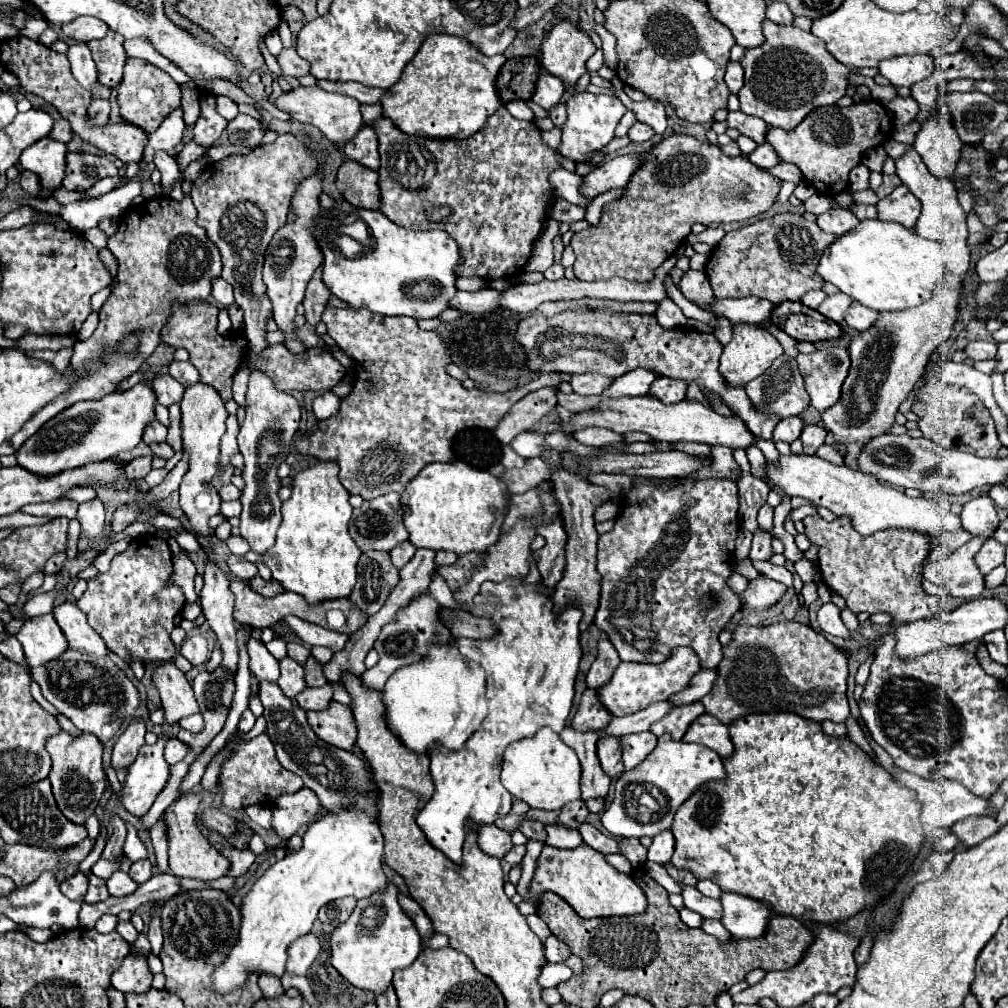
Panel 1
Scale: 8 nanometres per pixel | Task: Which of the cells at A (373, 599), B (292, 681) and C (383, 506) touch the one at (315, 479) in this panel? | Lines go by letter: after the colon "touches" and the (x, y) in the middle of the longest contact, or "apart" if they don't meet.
A: touches (356, 574)
B: apart
C: touches (351, 536)

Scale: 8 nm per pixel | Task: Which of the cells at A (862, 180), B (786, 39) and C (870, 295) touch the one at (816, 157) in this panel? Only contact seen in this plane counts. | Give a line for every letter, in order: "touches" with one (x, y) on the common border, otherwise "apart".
A: touches (849, 173)
B: touches (802, 119)
C: apart

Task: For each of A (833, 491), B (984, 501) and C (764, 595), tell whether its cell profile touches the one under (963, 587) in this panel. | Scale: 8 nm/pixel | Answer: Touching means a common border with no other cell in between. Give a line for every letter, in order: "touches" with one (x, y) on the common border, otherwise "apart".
A: touches (963, 544)
B: touches (980, 534)
C: apart

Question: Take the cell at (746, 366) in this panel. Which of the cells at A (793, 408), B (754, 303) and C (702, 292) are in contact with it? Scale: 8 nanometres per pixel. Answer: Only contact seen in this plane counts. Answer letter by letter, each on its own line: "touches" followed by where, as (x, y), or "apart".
A: touches (764, 371)
B: touches (748, 322)
C: apart

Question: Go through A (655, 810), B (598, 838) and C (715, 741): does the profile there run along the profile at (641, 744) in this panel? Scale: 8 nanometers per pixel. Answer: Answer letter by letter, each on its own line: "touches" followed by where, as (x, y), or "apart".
A: touches (646, 757)
B: apart
C: apart

